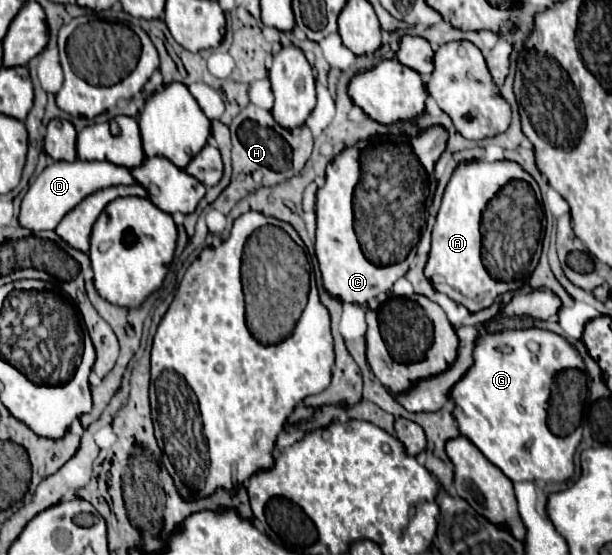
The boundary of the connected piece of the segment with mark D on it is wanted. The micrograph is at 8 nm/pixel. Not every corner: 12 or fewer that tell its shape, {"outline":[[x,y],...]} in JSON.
{"outline":[[53,162],[29,186],[19,226],[55,230],[83,198],[135,184],[111,162]]}

